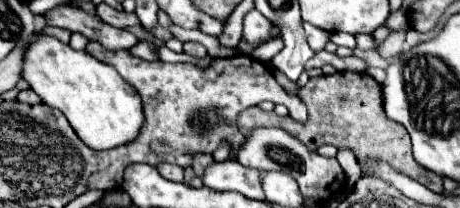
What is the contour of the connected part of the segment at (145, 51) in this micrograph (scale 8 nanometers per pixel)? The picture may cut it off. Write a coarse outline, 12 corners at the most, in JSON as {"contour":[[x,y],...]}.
{"contour":[[139,42],[131,54],[145,60],[159,60],[157,50],[149,42]]}

